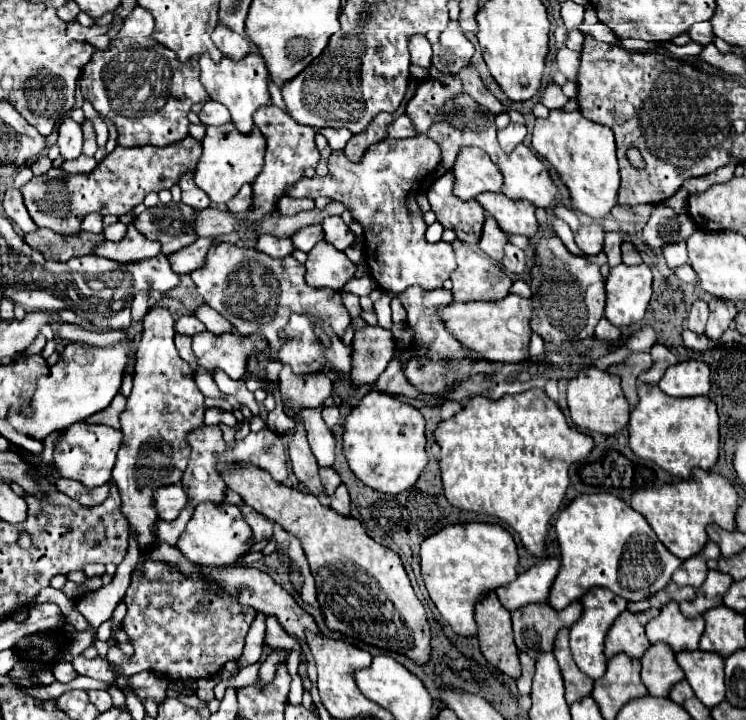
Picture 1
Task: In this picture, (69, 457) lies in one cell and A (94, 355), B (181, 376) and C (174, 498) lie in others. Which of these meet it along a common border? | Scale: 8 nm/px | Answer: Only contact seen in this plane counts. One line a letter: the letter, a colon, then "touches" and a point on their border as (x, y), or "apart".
A: touches (73, 424)
B: touches (116, 453)
C: apart

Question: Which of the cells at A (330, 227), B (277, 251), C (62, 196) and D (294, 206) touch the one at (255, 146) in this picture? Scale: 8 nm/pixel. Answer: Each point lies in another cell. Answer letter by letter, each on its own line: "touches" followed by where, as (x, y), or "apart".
A: apart
B: apart
C: touches (200, 155)
D: apart

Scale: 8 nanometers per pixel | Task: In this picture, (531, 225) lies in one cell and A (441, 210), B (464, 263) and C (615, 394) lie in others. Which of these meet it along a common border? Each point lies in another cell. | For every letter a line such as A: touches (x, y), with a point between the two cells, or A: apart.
A: touches (481, 205)
B: apart
C: apart

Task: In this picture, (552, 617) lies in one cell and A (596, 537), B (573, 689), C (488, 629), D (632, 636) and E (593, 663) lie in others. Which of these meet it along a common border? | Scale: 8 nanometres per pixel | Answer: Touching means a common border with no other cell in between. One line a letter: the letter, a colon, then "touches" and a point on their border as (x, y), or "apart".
A: touches (562, 609)
B: touches (556, 637)
C: touches (512, 633)
D: apart
E: touches (580, 615)

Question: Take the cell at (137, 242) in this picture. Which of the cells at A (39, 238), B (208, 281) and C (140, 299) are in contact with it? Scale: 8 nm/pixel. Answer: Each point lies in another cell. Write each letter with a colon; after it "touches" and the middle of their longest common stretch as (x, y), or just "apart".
A: touches (97, 244)
B: apart
C: apart

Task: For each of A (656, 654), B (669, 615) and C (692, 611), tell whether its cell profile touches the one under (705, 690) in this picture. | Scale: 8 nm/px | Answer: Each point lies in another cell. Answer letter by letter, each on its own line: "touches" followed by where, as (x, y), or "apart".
A: touches (679, 665)
B: touches (686, 650)
C: apart

